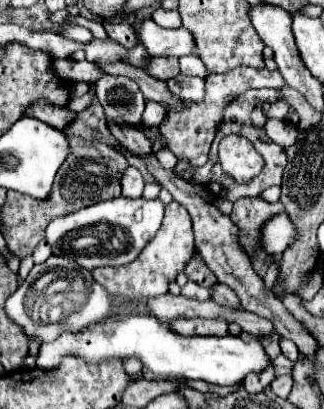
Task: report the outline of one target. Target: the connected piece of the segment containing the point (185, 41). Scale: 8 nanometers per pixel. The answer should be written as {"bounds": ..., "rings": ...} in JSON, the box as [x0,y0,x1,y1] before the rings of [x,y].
{"bounds":[141,19,195,57],"rings":[[[151,19],[141,25],[141,41],[153,57],[183,57],[195,53],[195,41],[185,27],[165,29]]]}

